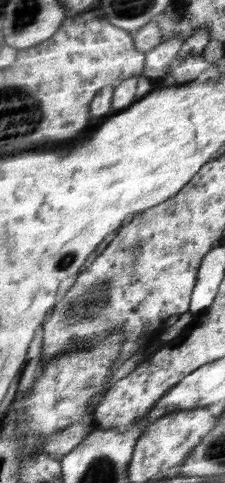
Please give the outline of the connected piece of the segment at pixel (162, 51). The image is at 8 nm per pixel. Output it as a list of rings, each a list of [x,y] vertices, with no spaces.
[[[174,36],[170,40],[163,41],[153,50],[147,51],[142,75],[151,81],[152,79],[163,79],[168,67],[178,59],[178,53],[180,53],[184,42],[184,38]]]

